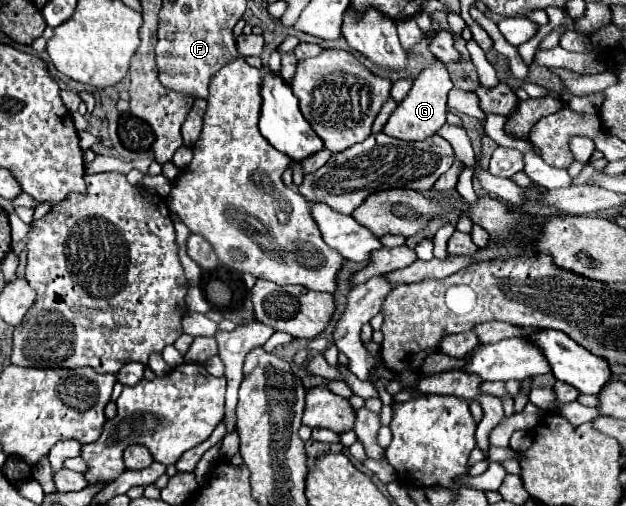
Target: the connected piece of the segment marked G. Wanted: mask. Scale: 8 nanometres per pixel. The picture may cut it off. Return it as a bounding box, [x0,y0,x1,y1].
[384,58,452,140]

